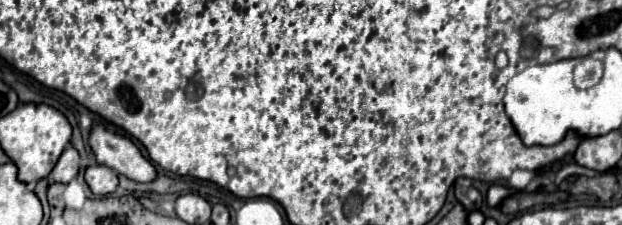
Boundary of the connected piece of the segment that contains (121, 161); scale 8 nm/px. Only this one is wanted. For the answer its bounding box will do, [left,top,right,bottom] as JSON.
[90,125,156,183]

